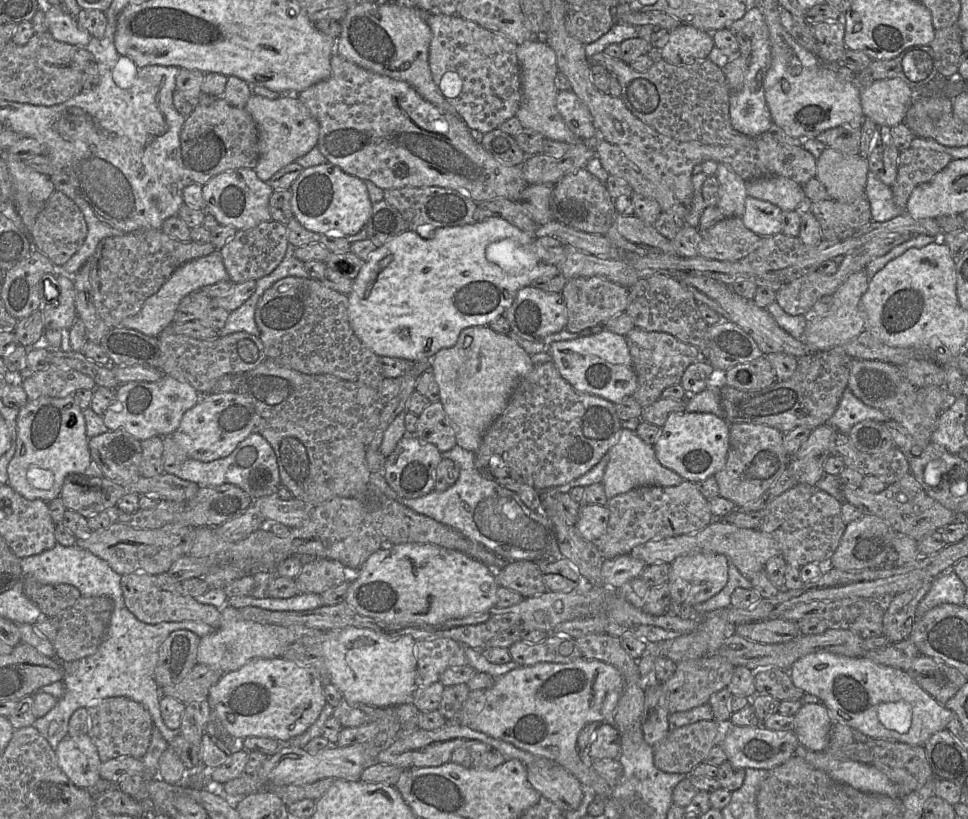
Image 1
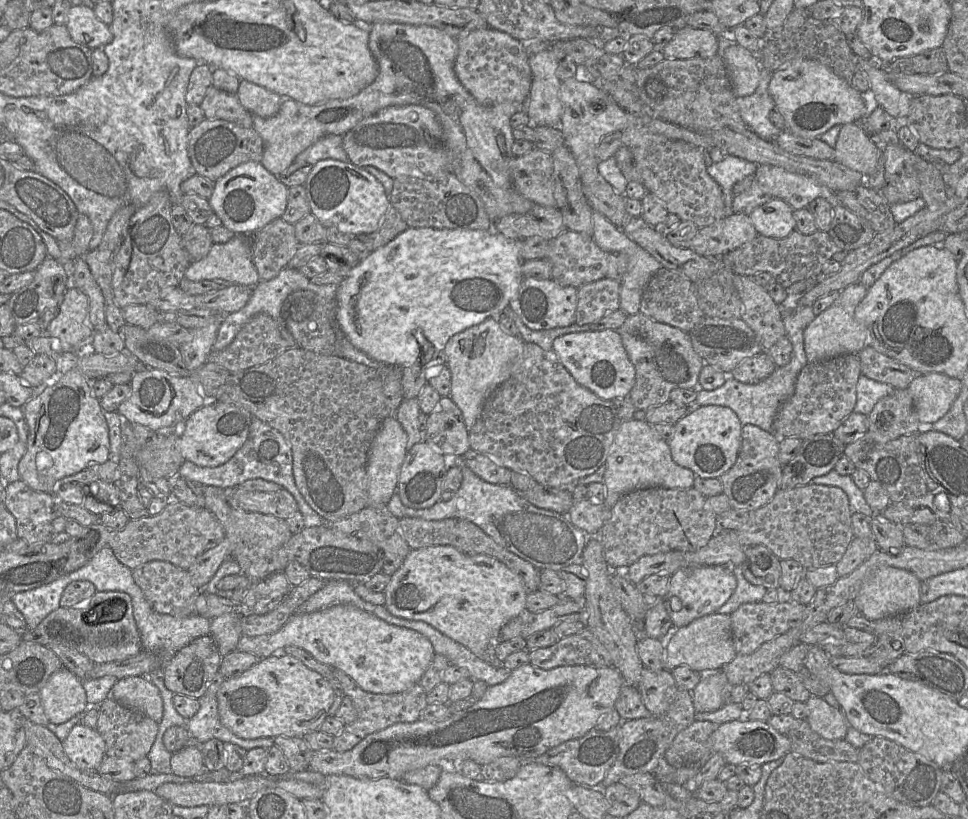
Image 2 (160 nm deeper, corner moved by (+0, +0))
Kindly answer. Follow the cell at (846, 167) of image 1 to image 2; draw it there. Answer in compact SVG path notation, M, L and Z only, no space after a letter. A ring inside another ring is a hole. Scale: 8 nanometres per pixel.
M860 123L842 125L834 148L834 161L869 176L880 158L878 146Z

